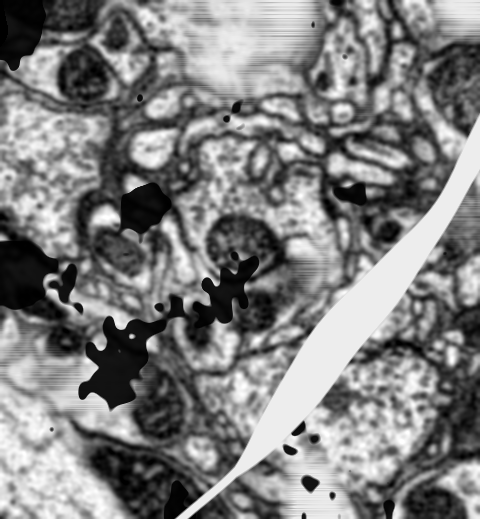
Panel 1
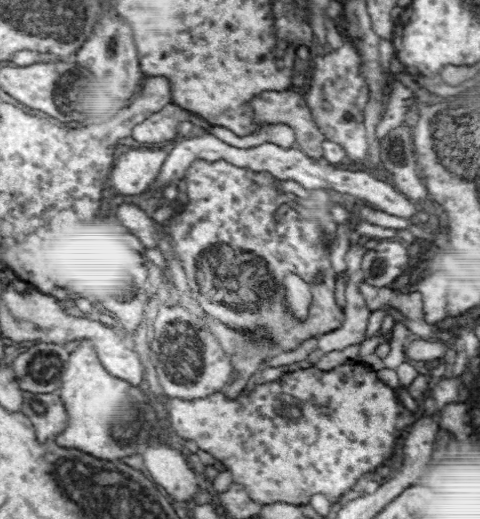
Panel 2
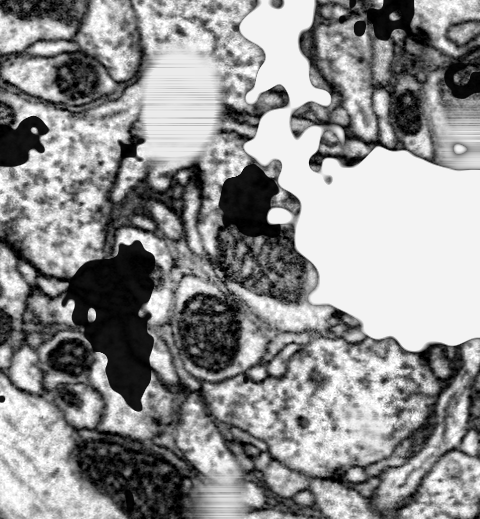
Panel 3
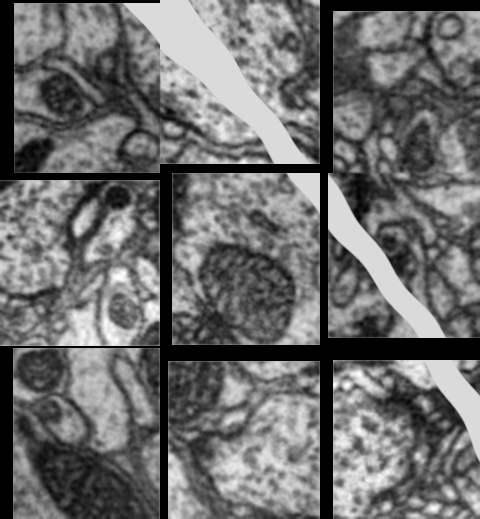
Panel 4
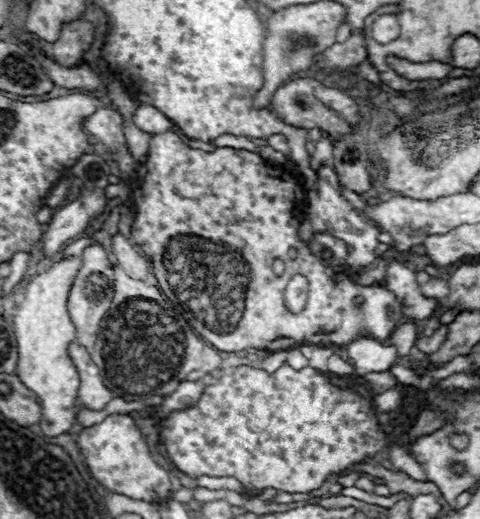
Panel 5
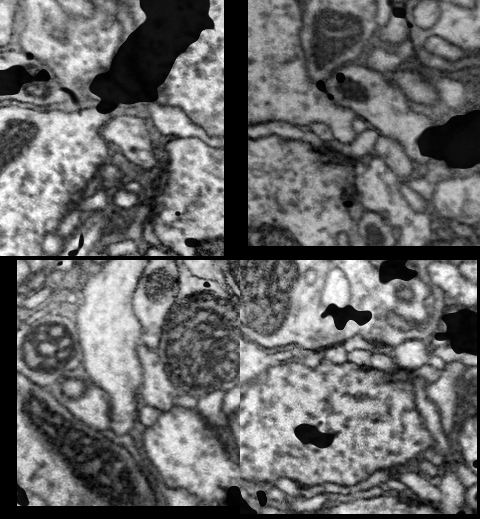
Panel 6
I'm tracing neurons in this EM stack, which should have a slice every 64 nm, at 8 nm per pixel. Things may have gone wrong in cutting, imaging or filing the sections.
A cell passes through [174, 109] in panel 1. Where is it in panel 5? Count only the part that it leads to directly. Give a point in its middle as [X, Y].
[107, 124]

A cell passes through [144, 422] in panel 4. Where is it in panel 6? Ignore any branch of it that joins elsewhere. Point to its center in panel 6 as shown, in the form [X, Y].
[159, 391]

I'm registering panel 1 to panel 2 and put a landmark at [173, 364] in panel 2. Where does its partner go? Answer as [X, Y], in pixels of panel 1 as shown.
[193, 339]

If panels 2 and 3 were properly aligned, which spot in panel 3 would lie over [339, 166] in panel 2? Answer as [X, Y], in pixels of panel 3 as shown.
[351, 135]

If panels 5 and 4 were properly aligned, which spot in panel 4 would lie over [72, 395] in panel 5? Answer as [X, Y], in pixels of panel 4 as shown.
[123, 414]

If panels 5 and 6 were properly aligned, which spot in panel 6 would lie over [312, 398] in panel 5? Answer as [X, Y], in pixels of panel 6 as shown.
[357, 393]

